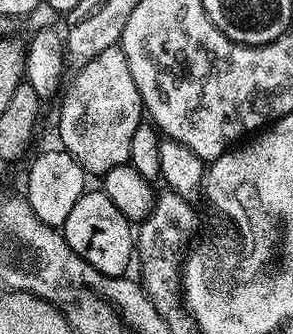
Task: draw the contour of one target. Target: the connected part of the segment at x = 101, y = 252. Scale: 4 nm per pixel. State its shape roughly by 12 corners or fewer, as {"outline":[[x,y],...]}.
{"outline":[[102,189],[73,204],[63,238],[97,272],[122,278],[133,223]]}

